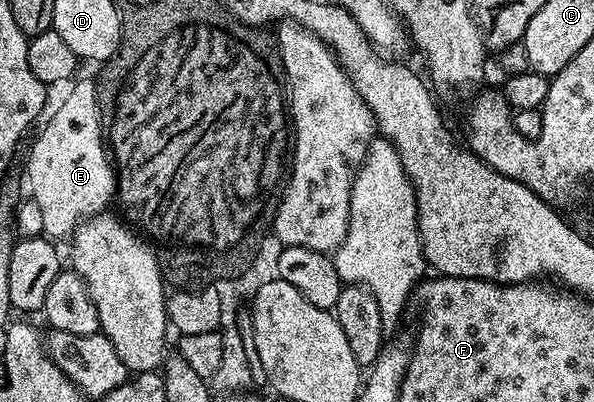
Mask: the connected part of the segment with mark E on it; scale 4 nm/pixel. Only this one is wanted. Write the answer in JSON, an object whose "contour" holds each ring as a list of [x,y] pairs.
{"contour":[[[86,79],[80,81],[77,80],[73,86],[74,89],[65,97],[64,101],[59,105],[58,109],[55,111],[54,115],[49,119],[48,123],[45,125],[40,138],[38,138],[28,157],[28,163],[26,165],[26,177],[28,179],[28,185],[30,191],[28,191],[29,196],[38,203],[43,216],[44,232],[45,236],[52,238],[53,240],[59,241],[66,237],[66,239],[71,238],[73,234],[77,231],[80,223],[85,223],[87,220],[93,216],[101,214],[107,207],[105,207],[110,201],[113,202],[115,195],[117,194],[117,174],[113,164],[111,163],[106,143],[104,140],[104,125],[100,123],[100,115],[102,116],[101,108],[98,104],[98,90],[97,84],[91,80]]]}

